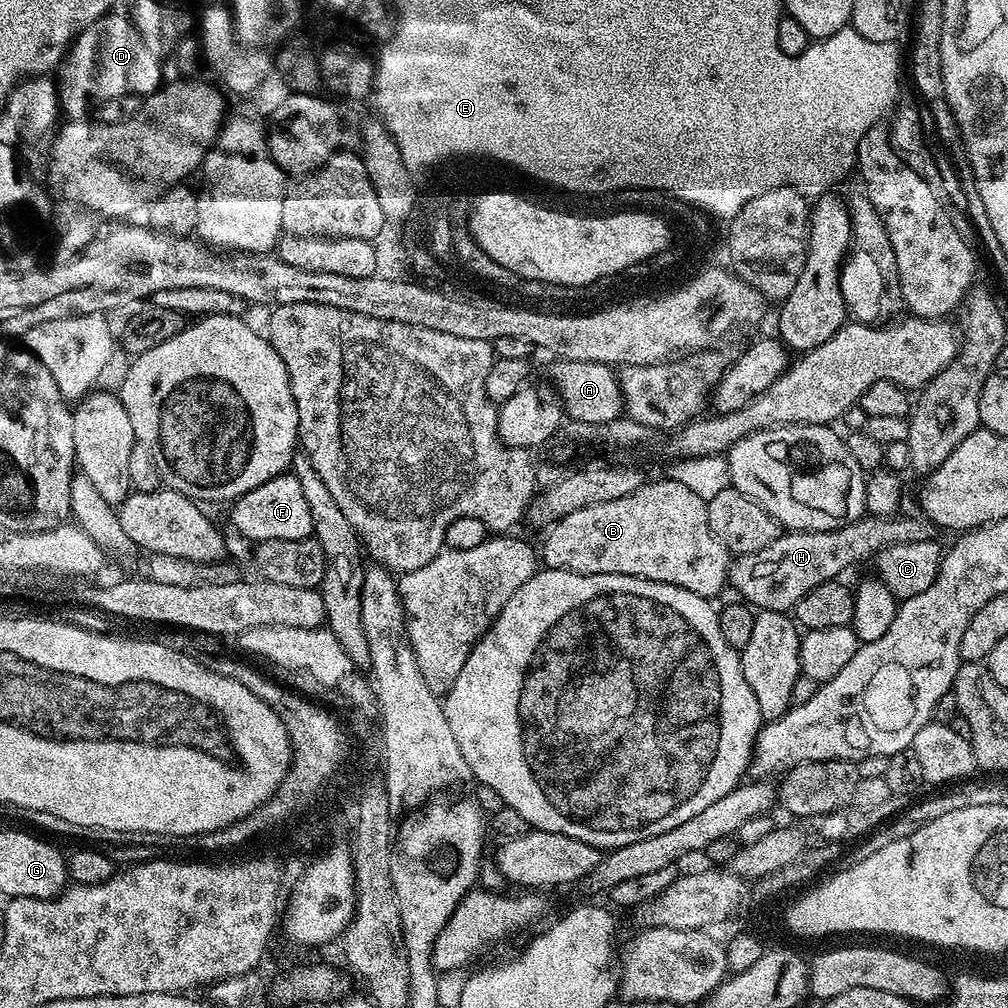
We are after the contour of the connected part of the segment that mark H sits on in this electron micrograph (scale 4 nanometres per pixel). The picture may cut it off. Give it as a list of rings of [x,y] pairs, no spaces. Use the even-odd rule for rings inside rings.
[[[897,514],[891,518],[887,516],[860,517],[855,524],[847,524],[829,532],[793,532],[785,531],[777,540],[770,542],[770,546],[762,546],[762,550],[754,550],[754,554],[736,556],[728,565],[728,584],[737,592],[741,601],[747,602],[753,609],[765,612],[788,612],[795,609],[802,594],[810,594],[814,586],[822,586],[822,582],[830,582],[843,577],[847,568],[855,566],[859,560],[871,561],[877,552],[890,546],[898,546],[904,542],[922,542],[929,539],[930,524],[927,519],[916,516]]]

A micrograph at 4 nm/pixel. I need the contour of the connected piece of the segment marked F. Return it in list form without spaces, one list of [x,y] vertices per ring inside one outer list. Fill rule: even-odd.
[[[293,474],[274,477],[254,490],[242,494],[231,505],[232,524],[251,542],[266,539],[306,539],[313,535],[309,503],[302,494],[302,485]]]

